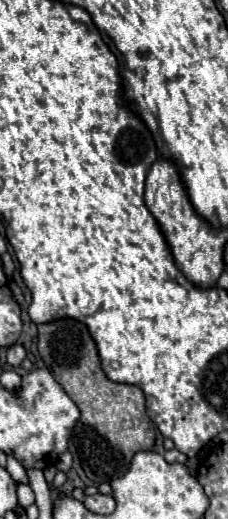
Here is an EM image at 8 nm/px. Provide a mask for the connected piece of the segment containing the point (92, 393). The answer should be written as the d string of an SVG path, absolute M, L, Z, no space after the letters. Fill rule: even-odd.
M56 320L38 326L38 352L54 372L58 384L80 408L80 422L72 432L72 442L78 450L82 468L94 484L112 482L124 476L130 460L140 450L150 450L154 446L156 428L150 426L146 416L144 392L132 384L118 384L106 378L100 366L96 344L84 324L76 320Z

